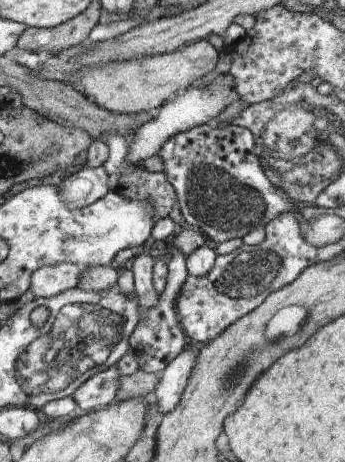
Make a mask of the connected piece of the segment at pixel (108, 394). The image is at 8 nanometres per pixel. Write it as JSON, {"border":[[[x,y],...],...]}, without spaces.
{"border":[[[115,366],[94,375],[73,392],[73,401],[85,412],[107,406],[116,400],[120,377]]]}

